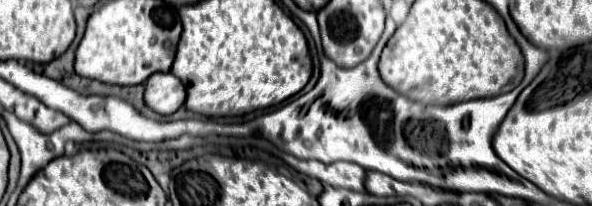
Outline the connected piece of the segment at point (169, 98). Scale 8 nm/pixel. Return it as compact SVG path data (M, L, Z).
M155 73L145 83L145 105L159 113L171 115L185 103L185 87L173 73Z

